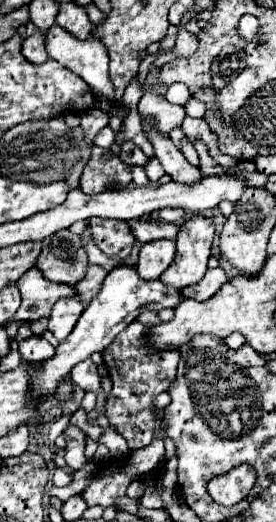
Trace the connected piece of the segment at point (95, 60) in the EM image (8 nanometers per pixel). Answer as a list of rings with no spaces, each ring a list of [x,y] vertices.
[[[53,25],[46,31],[47,37],[47,53],[51,59],[65,65],[67,69],[71,69],[75,75],[79,75],[81,79],[85,79],[85,83],[93,89],[95,95],[105,97],[105,99],[115,99],[115,87],[111,87],[111,79],[109,79],[109,55],[107,49],[103,47],[103,43],[99,43],[99,39],[95,39],[95,35],[91,33],[87,39],[76,39],[71,33],[65,31],[58,25]]]

